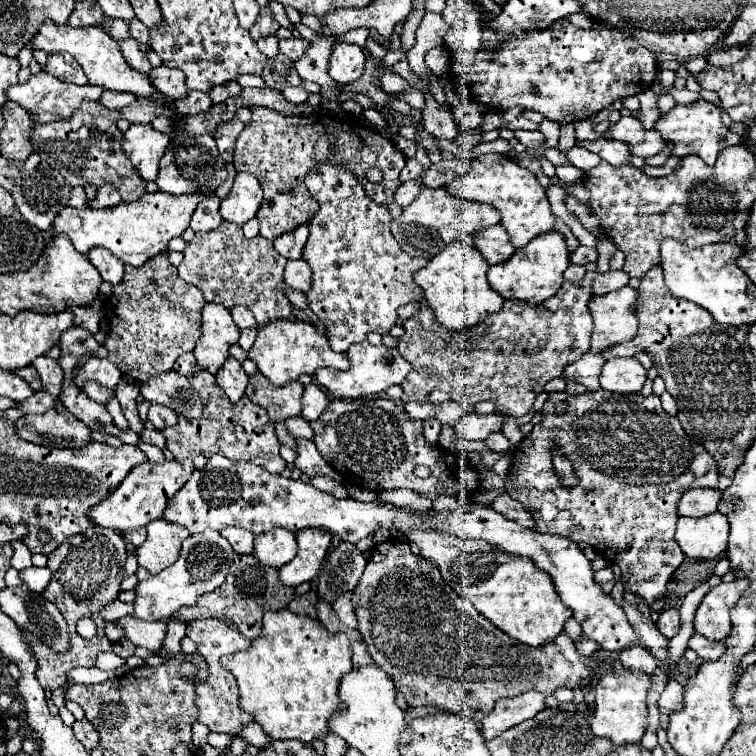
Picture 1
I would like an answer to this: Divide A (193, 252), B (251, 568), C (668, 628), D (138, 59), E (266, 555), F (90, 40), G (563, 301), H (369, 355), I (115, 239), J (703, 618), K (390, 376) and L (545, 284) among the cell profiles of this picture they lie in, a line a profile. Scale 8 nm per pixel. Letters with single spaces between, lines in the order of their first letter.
A
B
C
D
E
F
G
H K
I
J
L

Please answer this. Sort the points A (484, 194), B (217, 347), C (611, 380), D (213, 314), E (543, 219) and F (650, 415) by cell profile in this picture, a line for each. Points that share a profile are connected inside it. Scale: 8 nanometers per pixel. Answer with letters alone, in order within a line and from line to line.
A E
B D
C
F

